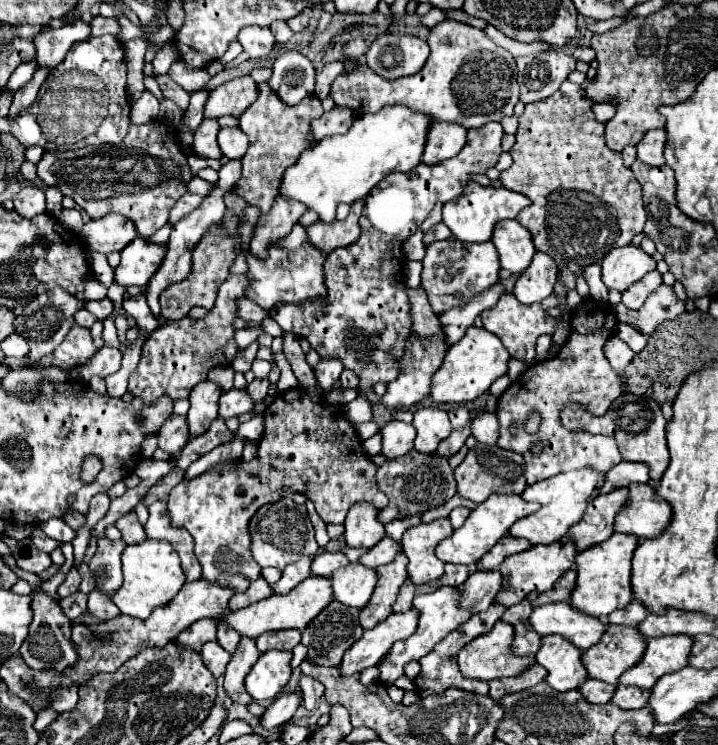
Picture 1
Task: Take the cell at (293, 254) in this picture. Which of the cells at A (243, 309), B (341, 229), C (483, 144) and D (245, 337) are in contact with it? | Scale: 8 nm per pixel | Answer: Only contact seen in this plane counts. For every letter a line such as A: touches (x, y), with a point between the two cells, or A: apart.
A: touches (256, 304)
B: touches (314, 244)
C: touches (310, 300)
D: apart

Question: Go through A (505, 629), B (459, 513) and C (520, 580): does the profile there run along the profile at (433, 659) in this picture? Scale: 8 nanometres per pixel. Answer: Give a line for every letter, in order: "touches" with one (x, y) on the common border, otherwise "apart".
A: touches (466, 645)
B: apart
C: touches (501, 604)

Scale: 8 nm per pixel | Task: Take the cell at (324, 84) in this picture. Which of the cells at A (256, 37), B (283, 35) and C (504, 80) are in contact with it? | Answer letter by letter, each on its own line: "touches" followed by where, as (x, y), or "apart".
A: apart
B: apart
C: touches (333, 81)

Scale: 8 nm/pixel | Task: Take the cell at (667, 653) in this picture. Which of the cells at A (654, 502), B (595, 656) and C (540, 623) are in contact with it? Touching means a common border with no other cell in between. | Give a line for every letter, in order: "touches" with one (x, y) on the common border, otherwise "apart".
A: apart
B: touches (636, 664)
C: apart

